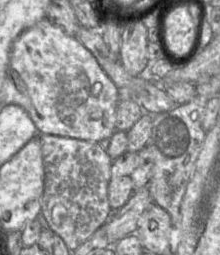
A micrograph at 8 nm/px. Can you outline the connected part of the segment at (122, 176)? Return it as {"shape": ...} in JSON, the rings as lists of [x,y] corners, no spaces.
{"shape":[[[126,151],[112,163],[108,185],[108,200],[112,211],[123,207],[134,193],[132,173],[137,165],[138,152]]]}

